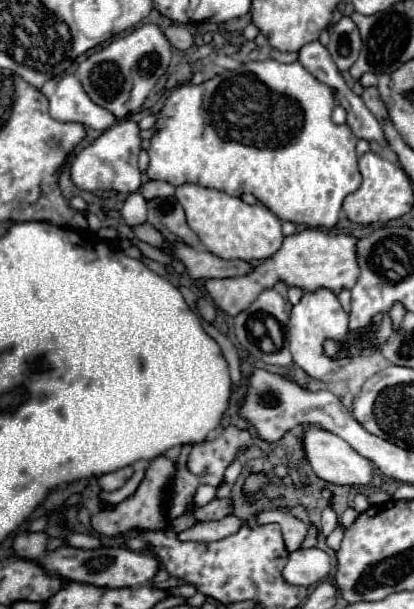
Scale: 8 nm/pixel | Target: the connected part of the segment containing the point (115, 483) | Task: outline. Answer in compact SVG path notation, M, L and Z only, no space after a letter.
M123 467L123 469L119 469L119 471L101 475L101 477L99 477L99 485L101 485L103 491L115 491L115 489L119 489L131 475L133 475L133 467Z

